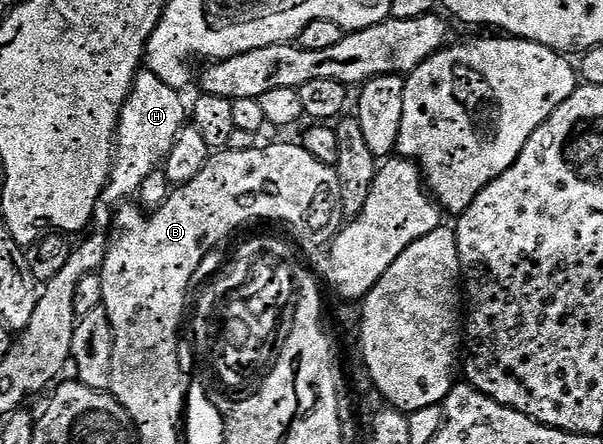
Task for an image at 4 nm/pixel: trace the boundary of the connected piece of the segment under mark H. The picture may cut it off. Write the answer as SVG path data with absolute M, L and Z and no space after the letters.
M143 70L136 76L131 94L127 96L119 115L111 173L91 215L94 229L108 229L114 221L115 209L122 207L130 197L138 195L145 178L165 162L187 122L187 104L185 108L180 96L178 89L161 82L152 72Z

